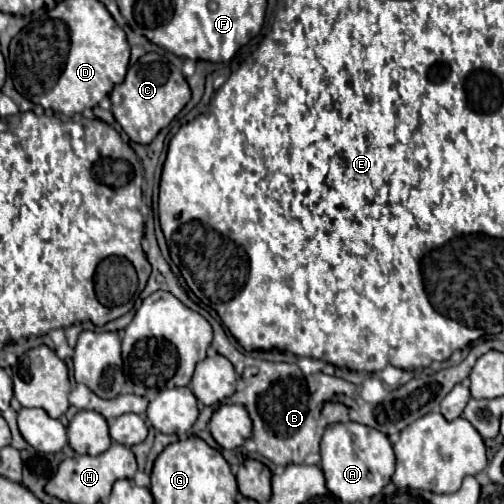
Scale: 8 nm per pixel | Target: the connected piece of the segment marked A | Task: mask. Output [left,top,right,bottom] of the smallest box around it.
[320,423,396,503]

